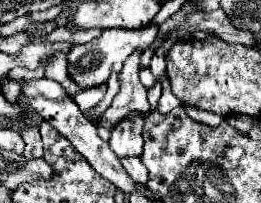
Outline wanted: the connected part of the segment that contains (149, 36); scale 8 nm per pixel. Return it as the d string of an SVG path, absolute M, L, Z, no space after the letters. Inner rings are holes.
M159 24L157 26L149 26L149 28L143 28L143 30L105 30L97 40L89 42L89 44L81 44L81 46L73 46L71 52L67 54L67 60L69 60L69 76L71 80L79 86L79 88L93 88L93 86L99 86L103 82L107 82L107 78L113 74L113 72L121 72L121 66L125 62L125 58L137 50L137 46L143 46L141 50L153 46L161 46L161 42L155 42L155 36L159 32Z

